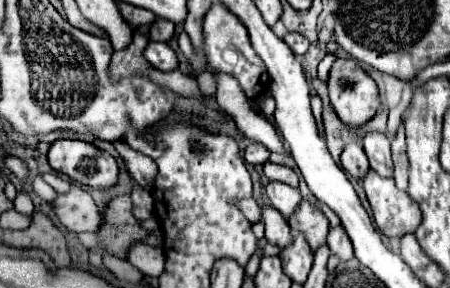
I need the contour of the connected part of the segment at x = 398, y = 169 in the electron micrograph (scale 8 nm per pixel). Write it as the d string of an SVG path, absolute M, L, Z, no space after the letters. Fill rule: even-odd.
M400 125L396 139L392 141L392 159L394 159L394 181L398 189L408 187L408 157L406 157L406 141L404 127Z

